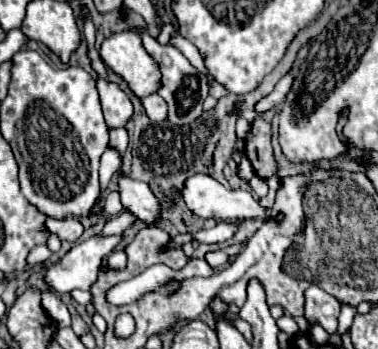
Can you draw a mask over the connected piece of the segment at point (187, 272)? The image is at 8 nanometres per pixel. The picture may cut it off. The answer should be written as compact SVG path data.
M191 259L179 273L181 273L183 279L195 277L195 275L199 275L199 277L209 277L209 275L213 275L213 271L211 271L211 267L207 265L207 261L201 261L201 259Z

